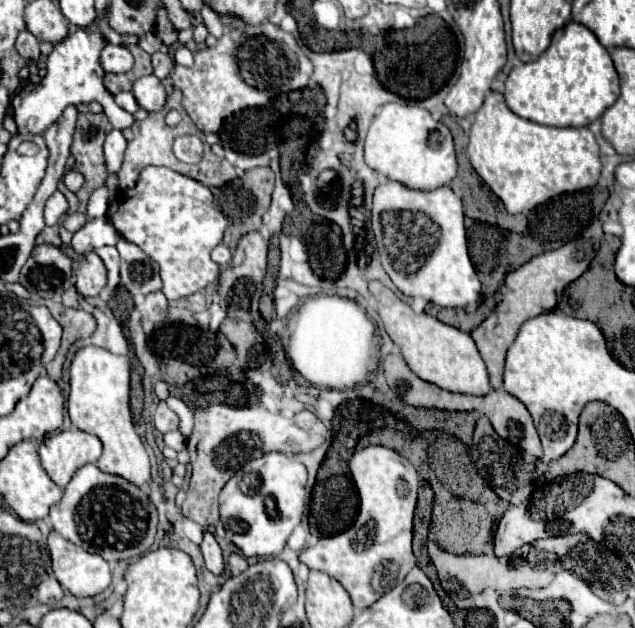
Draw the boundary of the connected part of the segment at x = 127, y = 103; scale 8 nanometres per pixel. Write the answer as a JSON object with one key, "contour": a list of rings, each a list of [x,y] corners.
{"contour":[[[119,92],[119,94],[115,94],[115,102],[117,102],[123,110],[127,110],[127,112],[131,112],[131,114],[139,110],[139,104],[135,102],[135,98],[133,98],[131,92]]]}

